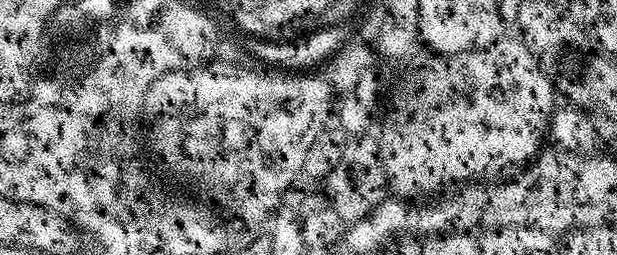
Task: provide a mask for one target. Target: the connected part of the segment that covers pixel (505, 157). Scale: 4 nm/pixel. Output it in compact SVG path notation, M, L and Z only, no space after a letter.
M505 36L481 50L427 57L422 59L417 66L412 66L405 72L404 79L397 84L396 91L392 94L392 107L389 108L388 115L385 116L380 130L378 129L382 168L388 177L388 189L395 197L405 200L424 200L429 196L439 195L445 188L452 188L457 184L496 180L503 175L500 174L503 170L508 170L511 166L523 168L537 154L541 153L542 147L545 145L543 142L546 142L546 135L549 133L549 118L552 117L553 111L558 106L558 95L555 88L552 87L552 81L538 64L534 52L530 52L530 48L523 40L516 36Z

